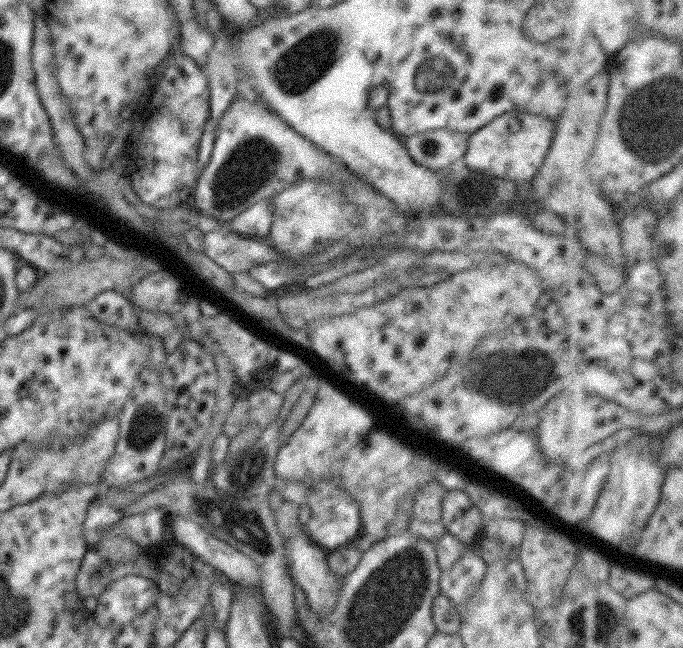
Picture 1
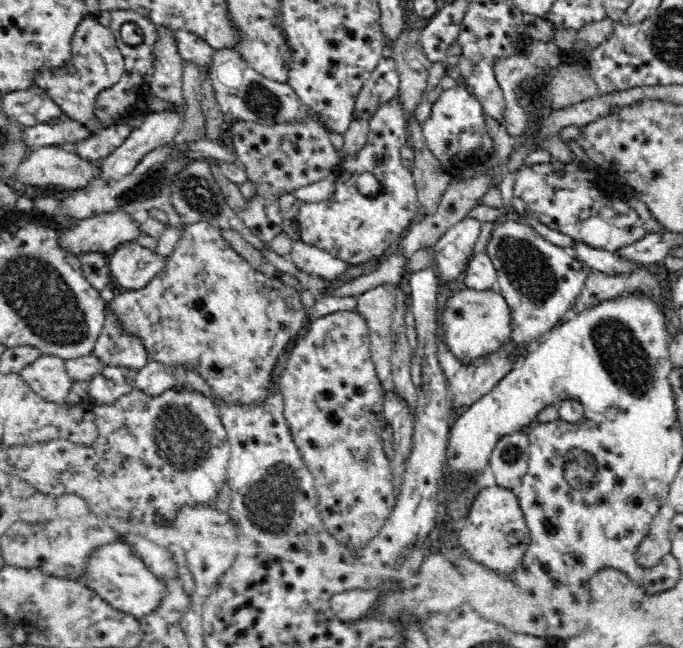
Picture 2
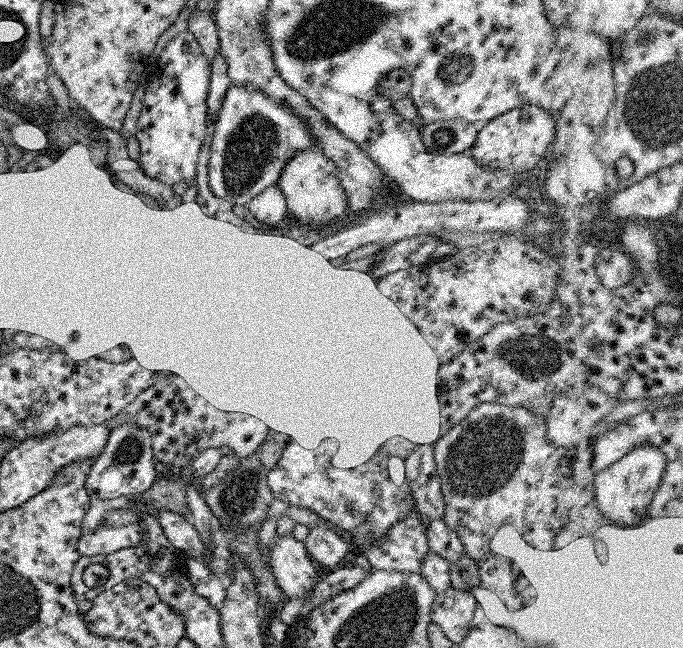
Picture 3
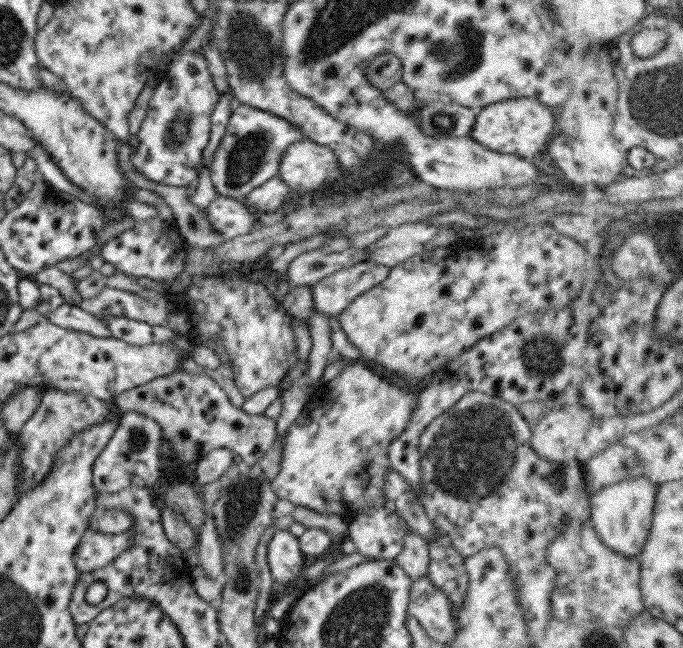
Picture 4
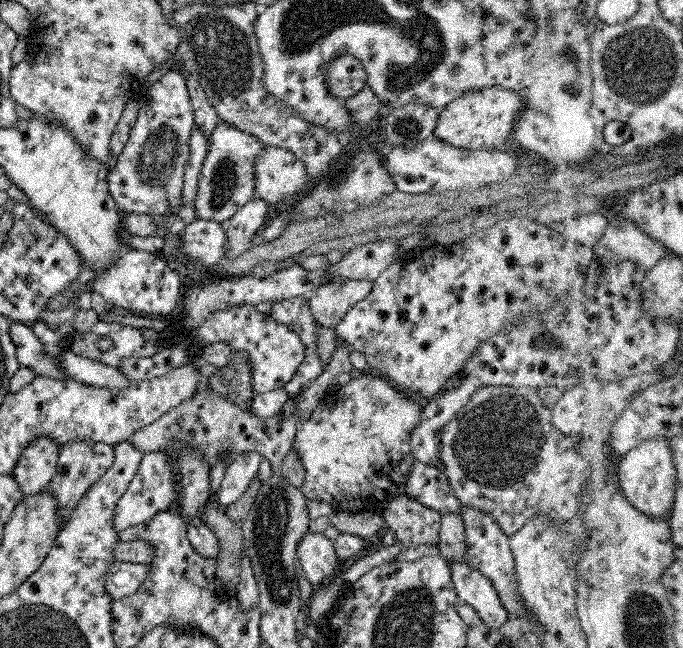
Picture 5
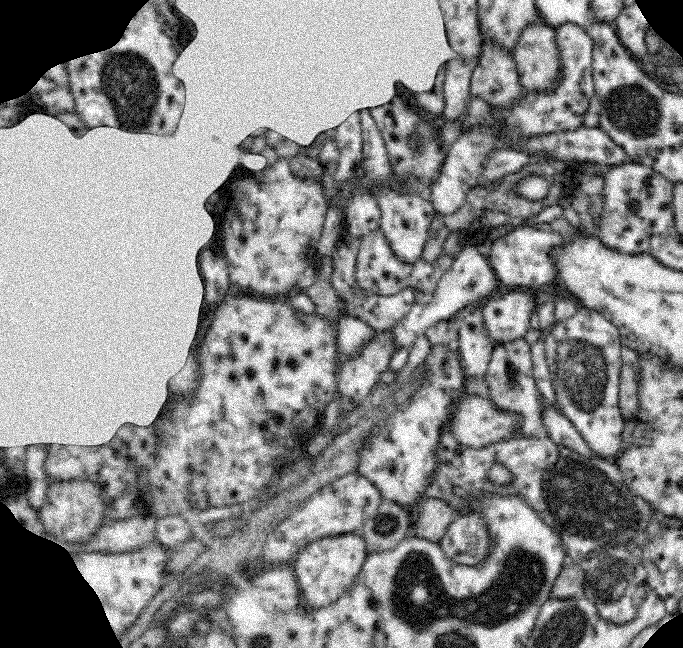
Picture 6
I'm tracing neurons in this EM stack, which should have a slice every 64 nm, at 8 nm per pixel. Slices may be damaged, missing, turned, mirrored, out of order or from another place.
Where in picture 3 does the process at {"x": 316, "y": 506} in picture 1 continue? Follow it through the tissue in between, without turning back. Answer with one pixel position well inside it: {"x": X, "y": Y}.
{"x": 325, "y": 547}

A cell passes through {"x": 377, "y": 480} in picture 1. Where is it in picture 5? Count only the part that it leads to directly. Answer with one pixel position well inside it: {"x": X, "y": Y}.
{"x": 355, "y": 449}

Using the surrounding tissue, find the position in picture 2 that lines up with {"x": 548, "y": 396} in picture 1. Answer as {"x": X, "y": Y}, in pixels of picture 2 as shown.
{"x": 243, "y": 522}

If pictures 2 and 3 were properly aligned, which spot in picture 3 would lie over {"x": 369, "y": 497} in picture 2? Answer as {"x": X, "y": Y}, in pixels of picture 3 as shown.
{"x": 496, "y": 264}

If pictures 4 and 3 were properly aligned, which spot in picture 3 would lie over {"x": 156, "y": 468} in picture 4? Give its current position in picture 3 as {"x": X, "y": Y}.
{"x": 150, "y": 474}

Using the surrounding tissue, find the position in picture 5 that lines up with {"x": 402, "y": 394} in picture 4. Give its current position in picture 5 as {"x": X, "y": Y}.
{"x": 414, "y": 399}

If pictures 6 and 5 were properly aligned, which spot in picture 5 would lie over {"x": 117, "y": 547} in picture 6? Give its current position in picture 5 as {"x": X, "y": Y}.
{"x": 647, "y": 244}

